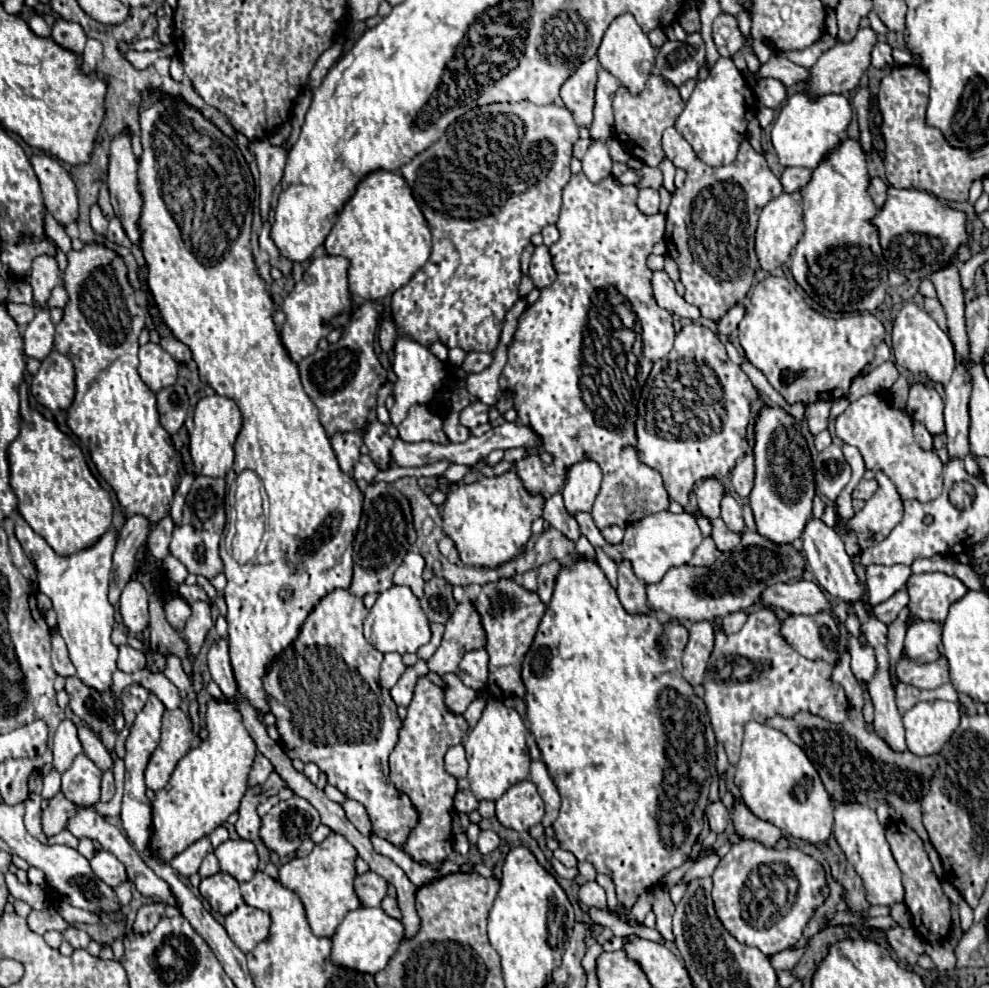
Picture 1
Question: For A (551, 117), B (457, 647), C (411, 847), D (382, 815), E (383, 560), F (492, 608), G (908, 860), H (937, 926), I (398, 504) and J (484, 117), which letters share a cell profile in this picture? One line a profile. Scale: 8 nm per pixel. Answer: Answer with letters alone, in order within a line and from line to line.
A J
B
C
D
E I
F
G H

